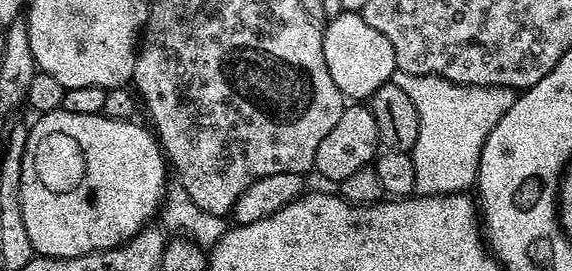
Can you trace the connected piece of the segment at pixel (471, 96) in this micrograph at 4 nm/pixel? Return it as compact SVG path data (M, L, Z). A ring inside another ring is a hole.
M396 71L393 82L409 94L413 101L413 106L417 110L417 142L411 147L411 157L413 158L413 171L415 181L415 191L421 196L448 196L458 192L466 193L467 187L470 189L474 185L479 173L479 159L481 150L485 146L485 138L501 122L505 110L513 106L516 93L510 88L498 88L492 84L482 84L481 86L469 86L468 84L454 84L440 76L414 76Z

